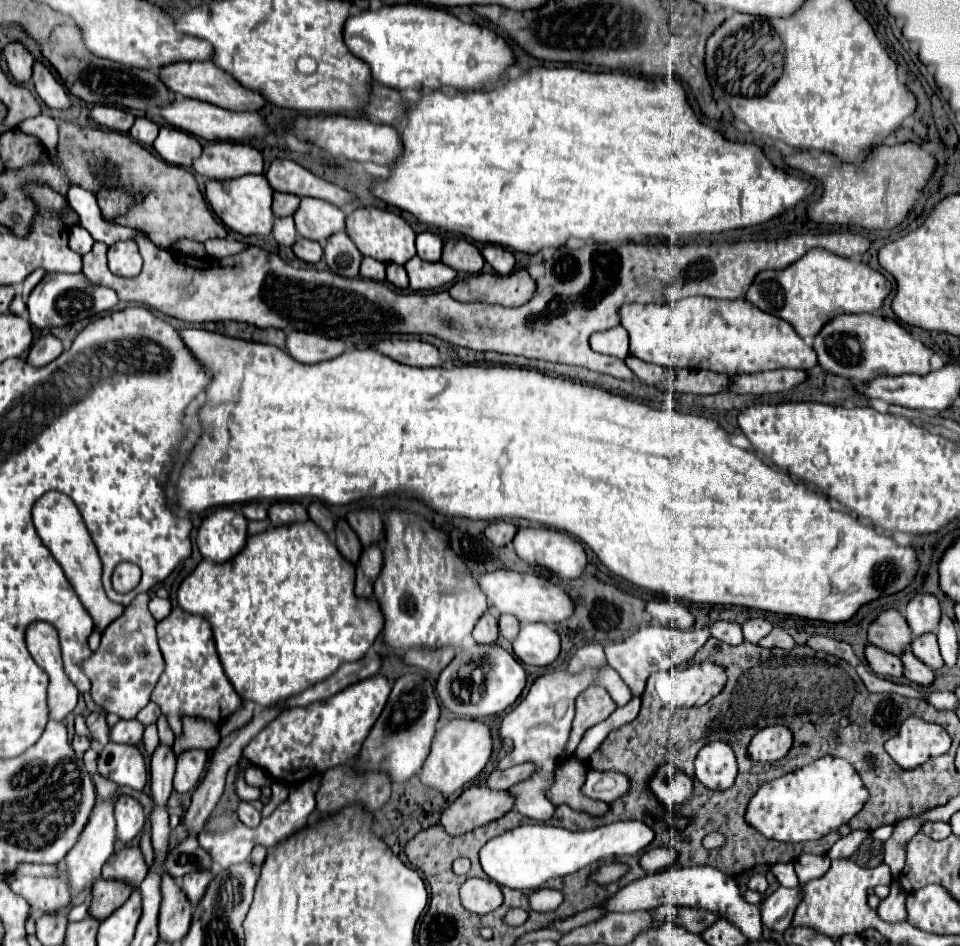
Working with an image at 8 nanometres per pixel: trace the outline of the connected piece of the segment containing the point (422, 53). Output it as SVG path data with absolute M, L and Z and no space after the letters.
M423 4L385 6L351 16L345 24L345 44L371 66L373 78L395 90L435 92L451 86L459 92L497 84L515 64L511 46L491 28L465 24L457 16Z

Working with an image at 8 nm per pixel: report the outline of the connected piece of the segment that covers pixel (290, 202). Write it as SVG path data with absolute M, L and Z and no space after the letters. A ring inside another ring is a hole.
M283 192L273 194L273 214L275 216L293 216L293 212L297 210L297 204L299 204L299 196L283 194Z

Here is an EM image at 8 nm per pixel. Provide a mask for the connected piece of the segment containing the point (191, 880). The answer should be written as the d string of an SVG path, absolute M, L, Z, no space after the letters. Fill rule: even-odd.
M201 870L197 874L189 874L189 876L183 878L183 886L181 888L185 890L185 894L189 896L193 906L197 906L197 902L201 900L201 896L203 896L203 892L205 892L205 888L207 888L211 878L213 876L209 874L209 870Z

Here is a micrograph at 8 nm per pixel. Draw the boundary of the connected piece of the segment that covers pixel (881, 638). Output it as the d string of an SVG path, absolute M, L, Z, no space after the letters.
M887 610L869 626L869 642L885 652L901 656L911 646L913 634L897 610Z

